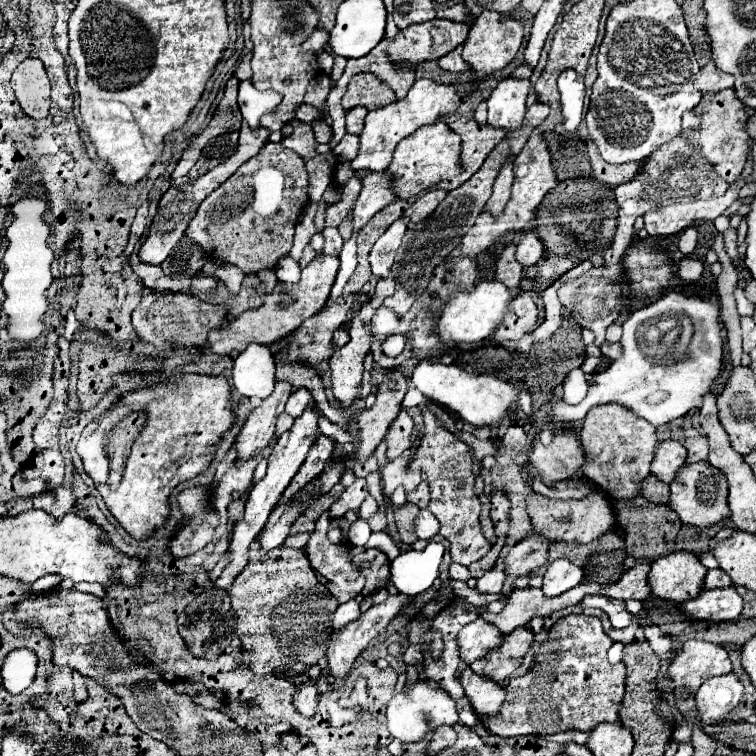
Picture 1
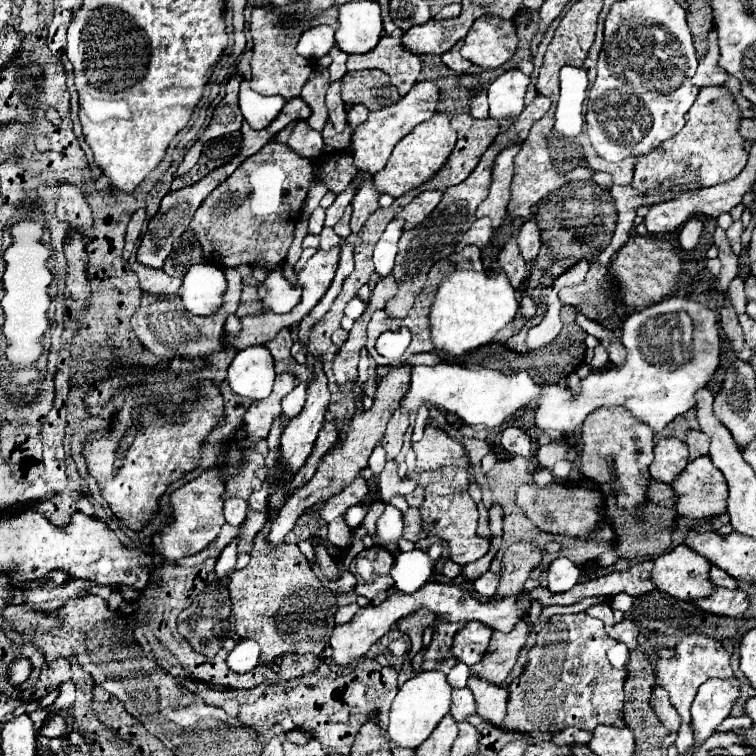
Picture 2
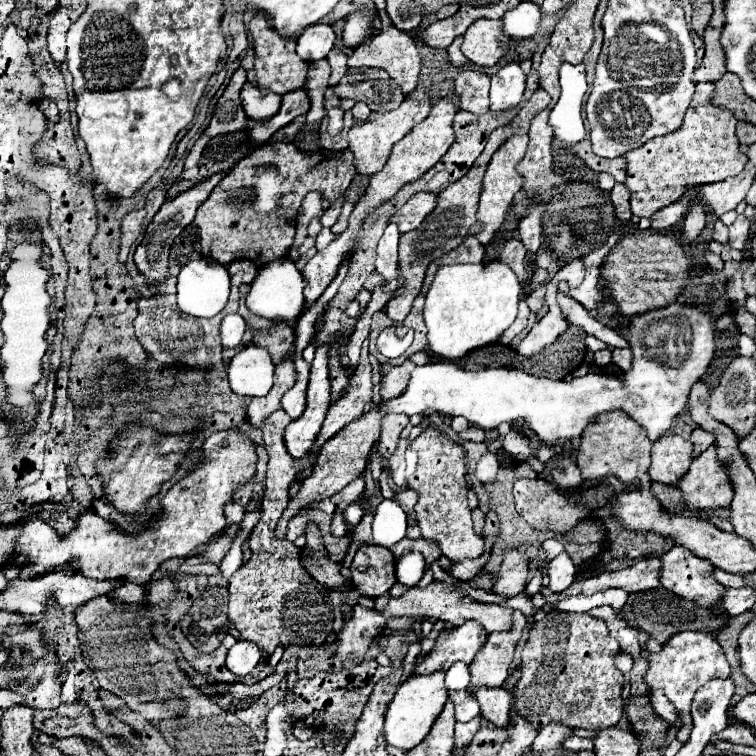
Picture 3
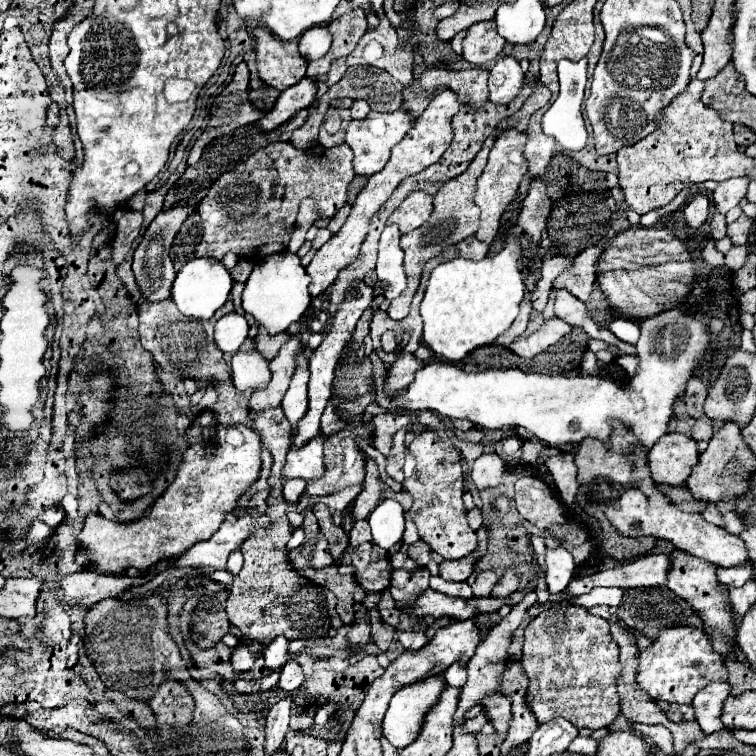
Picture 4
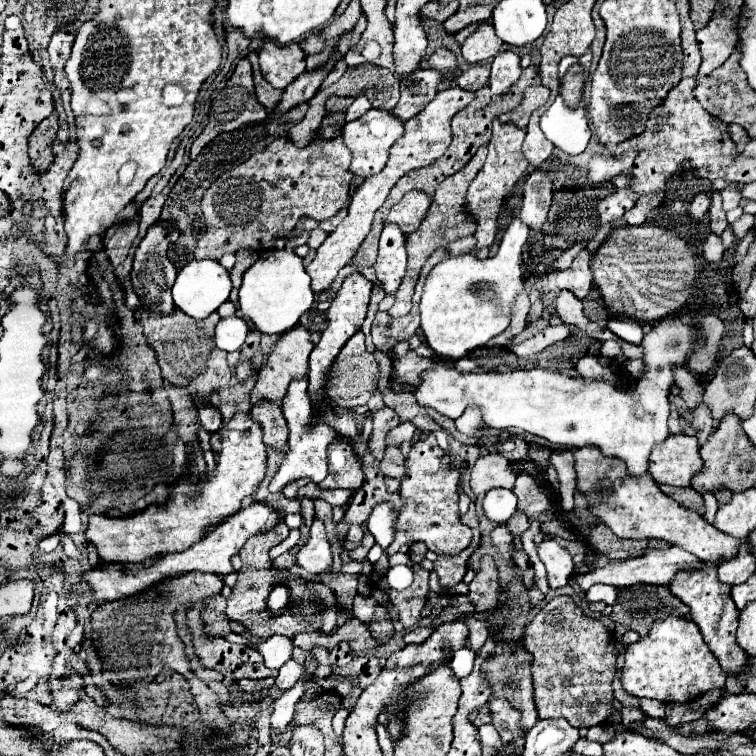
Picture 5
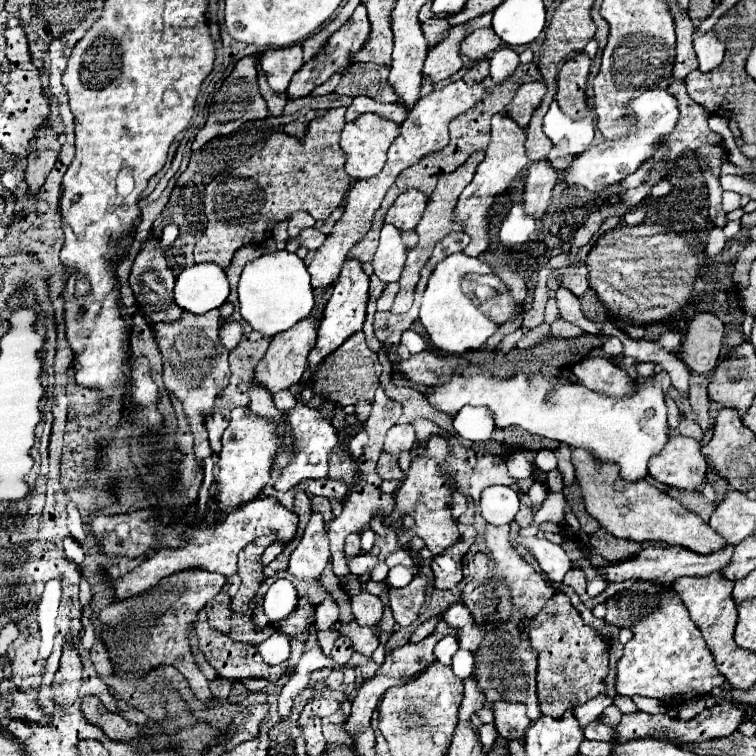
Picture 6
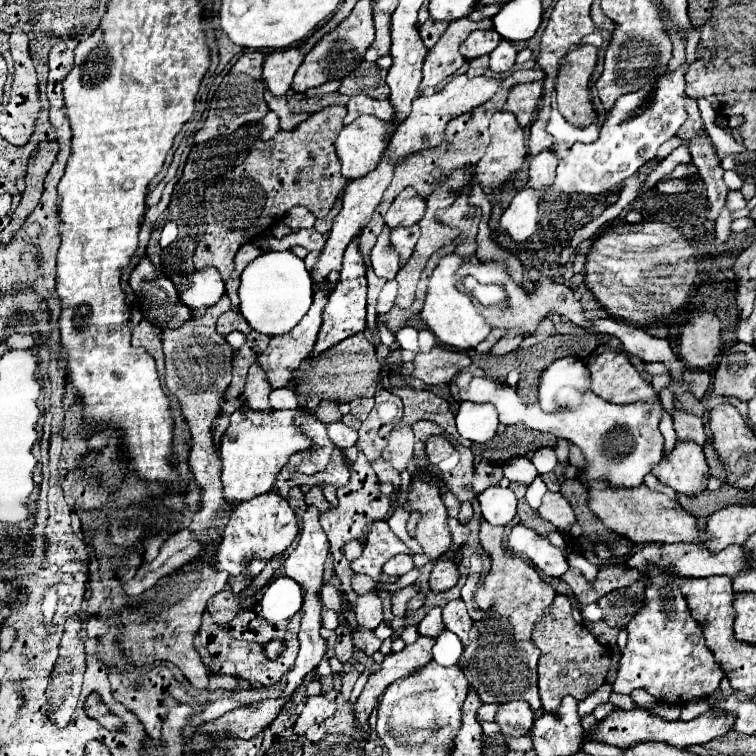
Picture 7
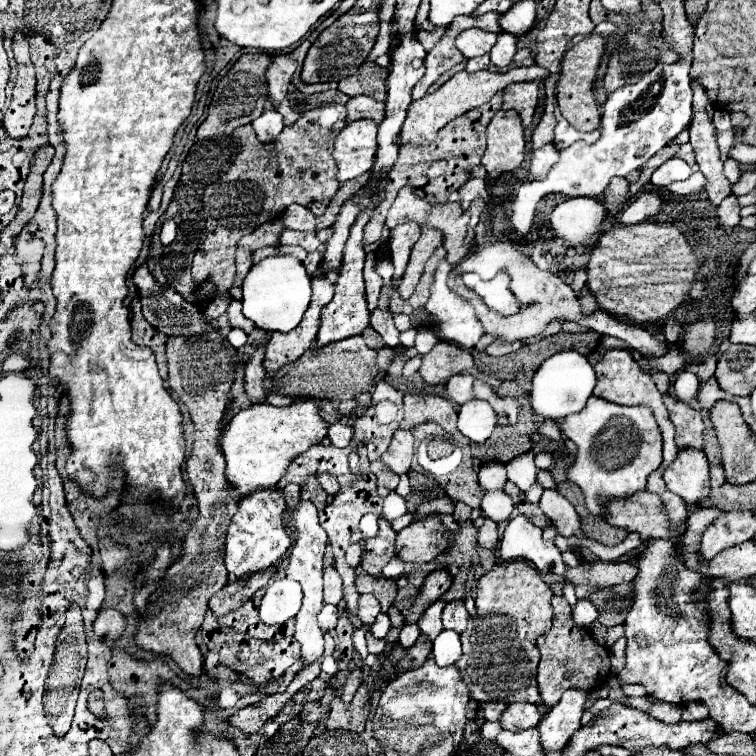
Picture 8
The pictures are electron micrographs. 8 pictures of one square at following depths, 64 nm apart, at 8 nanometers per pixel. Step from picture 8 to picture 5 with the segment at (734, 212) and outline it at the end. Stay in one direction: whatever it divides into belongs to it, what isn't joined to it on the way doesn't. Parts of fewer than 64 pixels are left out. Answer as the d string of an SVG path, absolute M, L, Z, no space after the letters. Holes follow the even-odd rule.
M712 232L712 234L706 238L706 242L704 242L704 258L706 258L708 262L716 262L716 260L722 258L722 254L724 254L722 238Z

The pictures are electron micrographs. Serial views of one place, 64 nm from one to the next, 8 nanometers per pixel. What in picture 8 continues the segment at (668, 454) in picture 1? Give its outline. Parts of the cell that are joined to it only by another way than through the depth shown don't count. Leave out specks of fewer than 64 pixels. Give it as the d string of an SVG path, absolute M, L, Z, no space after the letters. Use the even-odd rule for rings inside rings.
M678 452L676 460L664 472L670 492L682 496L688 506L704 506L710 492L710 468L704 452Z

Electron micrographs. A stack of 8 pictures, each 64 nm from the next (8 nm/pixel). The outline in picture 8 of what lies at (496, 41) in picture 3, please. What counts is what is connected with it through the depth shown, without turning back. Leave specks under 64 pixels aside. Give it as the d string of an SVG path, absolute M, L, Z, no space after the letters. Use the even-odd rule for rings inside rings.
M464 30L456 38L456 46L464 54L464 58L472 58L472 56L480 56L480 54L490 52L496 38L498 38L496 34L484 32L484 30Z

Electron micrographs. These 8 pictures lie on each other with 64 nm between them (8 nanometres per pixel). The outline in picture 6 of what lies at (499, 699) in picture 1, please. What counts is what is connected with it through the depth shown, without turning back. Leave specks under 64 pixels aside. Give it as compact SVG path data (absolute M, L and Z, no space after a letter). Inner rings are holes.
M496 702L494 710L494 726L506 740L522 740L524 732L530 726L530 718L526 714L526 706L520 702Z

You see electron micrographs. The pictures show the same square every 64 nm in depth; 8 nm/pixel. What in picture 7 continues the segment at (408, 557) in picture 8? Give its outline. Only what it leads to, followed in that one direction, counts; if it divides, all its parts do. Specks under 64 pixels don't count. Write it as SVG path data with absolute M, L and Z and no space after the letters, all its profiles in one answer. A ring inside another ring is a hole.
M418 474L412 478L412 490L408 494L408 502L412 510L420 510L422 518L416 524L414 540L422 546L424 554L432 560L446 554L452 544L452 536L446 524L448 512L440 502L438 486L426 480L426 474Z

